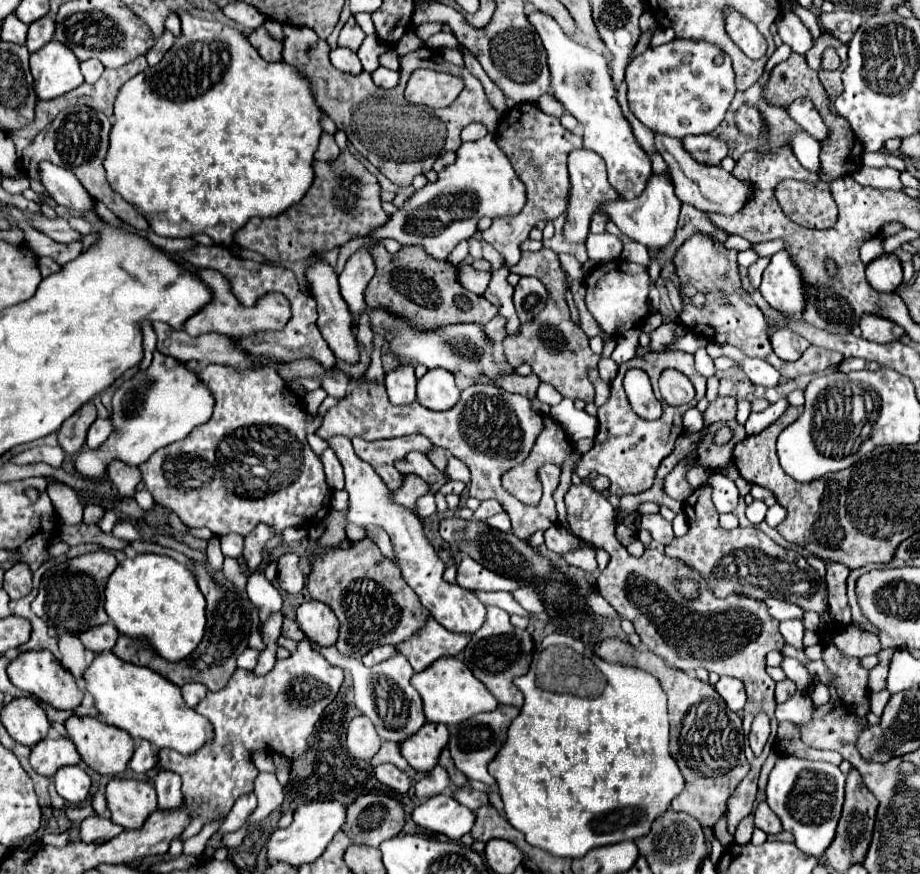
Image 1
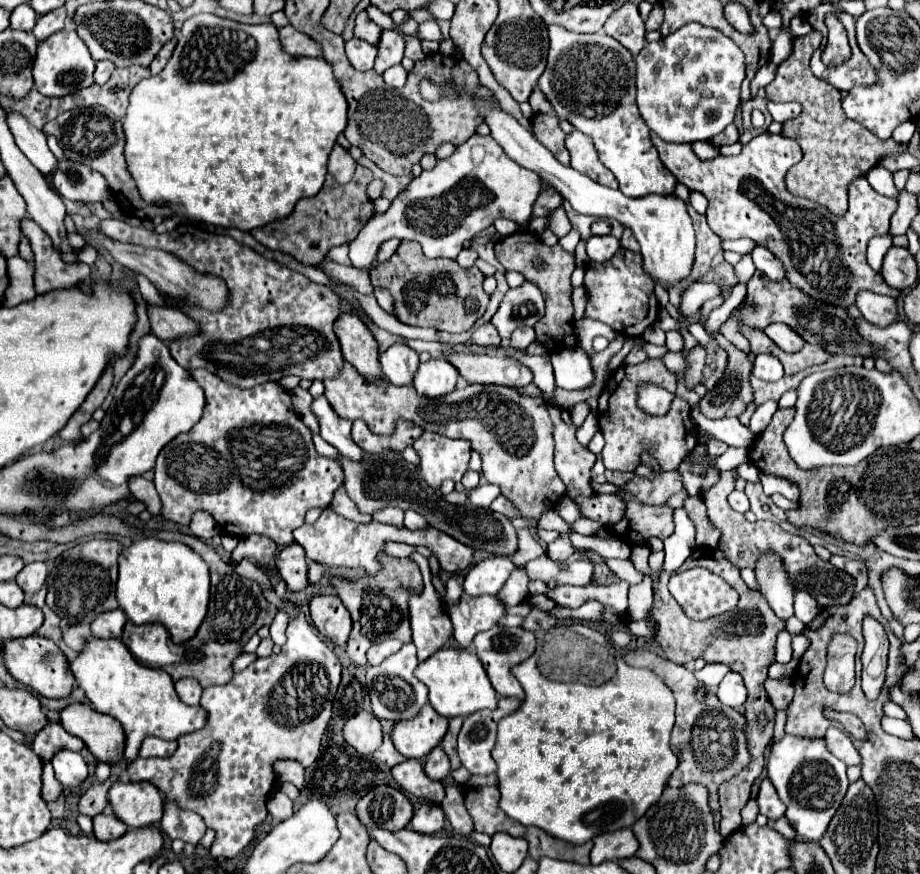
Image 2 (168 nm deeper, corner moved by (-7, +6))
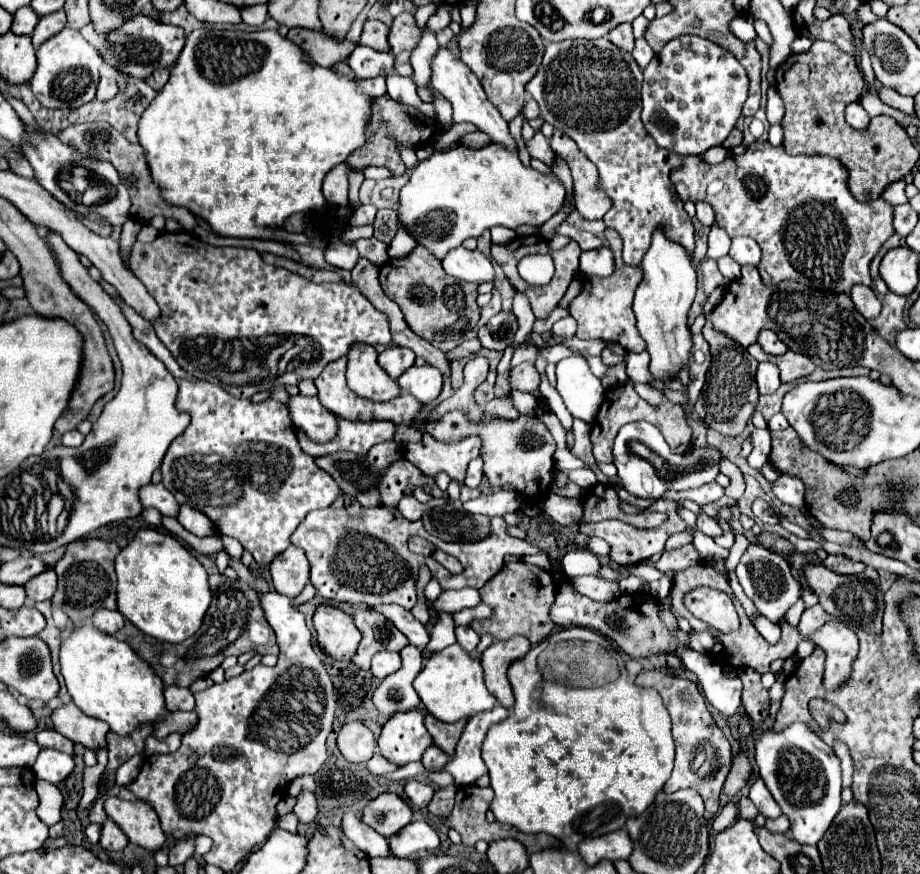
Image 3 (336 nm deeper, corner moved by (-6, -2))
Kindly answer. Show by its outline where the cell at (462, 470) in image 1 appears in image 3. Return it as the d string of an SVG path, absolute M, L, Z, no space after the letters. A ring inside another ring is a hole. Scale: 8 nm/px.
M477 457L469 463L469 469L467 469L467 479L465 479L465 485L469 487L477 487L481 483L481 477L483 477L483 459Z

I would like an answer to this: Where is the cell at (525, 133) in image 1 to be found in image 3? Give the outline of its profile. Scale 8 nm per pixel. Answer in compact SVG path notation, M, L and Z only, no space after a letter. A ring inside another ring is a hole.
M555 155L555 163L553 163L553 167L551 167L553 173L560 179L560 181L564 184L567 194L566 197L569 197L573 191L573 179L571 176L571 172L569 169L569 165L559 157L559 155Z

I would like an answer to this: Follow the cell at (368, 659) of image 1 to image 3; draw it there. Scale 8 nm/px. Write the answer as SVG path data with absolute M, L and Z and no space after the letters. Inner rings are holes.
M379 651L375 657L373 657L373 663L371 663L371 673L379 679L387 677L389 673L395 673L395 669L401 667L401 655L395 653L395 651Z

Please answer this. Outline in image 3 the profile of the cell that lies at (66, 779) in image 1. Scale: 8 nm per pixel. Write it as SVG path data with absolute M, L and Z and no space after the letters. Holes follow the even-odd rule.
M41 749L35 765L33 765L33 773L37 779L49 781L53 785L65 781L75 769L75 761L71 755L67 753L59 753L55 749Z

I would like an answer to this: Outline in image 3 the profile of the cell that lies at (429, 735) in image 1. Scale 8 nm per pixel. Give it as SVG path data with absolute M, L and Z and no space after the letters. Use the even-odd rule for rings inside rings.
M425 709L391 717L383 725L377 745L381 755L399 767L411 761L421 761L425 749L433 745L433 737L425 727Z

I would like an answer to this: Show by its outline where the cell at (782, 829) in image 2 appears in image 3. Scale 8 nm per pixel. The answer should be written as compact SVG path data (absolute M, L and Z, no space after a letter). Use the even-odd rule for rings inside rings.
M781 815L781 817L777 817L777 819L767 819L765 827L771 829L771 833L787 833L789 821L787 821L785 815Z

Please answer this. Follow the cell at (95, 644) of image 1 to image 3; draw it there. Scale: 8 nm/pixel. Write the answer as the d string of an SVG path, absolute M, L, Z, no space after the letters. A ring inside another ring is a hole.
M99 609L99 611L91 617L91 621L93 621L93 625L95 625L97 629L101 629L101 631L107 633L107 635L115 635L115 633L123 627L123 623L125 623L125 619L121 617L119 611L107 611L107 609Z

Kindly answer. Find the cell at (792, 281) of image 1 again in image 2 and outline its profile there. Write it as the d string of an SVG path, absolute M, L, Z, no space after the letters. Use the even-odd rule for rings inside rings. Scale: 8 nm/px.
M756 245L756 247L750 251L750 257L752 257L756 269L762 271L764 275L768 275L772 281L784 279L784 267L780 265L780 261L776 261L776 257L772 257L772 253L770 253L766 247Z

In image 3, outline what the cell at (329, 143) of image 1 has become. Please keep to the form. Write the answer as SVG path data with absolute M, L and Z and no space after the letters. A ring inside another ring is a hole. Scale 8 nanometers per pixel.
M335 165L323 181L323 195L333 207L347 207L347 167L345 165Z

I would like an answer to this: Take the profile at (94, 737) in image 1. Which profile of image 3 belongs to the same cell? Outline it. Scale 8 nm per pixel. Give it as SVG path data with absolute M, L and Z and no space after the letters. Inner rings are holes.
M67 703L67 705L61 705L59 709L55 709L51 719L53 719L55 731L59 731L63 737L71 739L73 743L81 743L85 749L91 749L95 753L101 749L107 749L109 725L99 719L87 717L73 703Z

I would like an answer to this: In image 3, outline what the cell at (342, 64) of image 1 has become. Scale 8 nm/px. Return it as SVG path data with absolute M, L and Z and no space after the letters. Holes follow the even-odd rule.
M357 45L351 53L351 57L347 59L349 67L353 69L357 79L371 79L371 77L379 77L379 75L389 75L393 69L393 53L381 53L375 51L371 47L363 47Z

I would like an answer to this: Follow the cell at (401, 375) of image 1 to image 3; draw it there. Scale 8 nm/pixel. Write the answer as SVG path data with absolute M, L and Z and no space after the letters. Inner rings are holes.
M391 345L379 355L379 365L387 371L387 375L393 381L397 381L413 363L415 363L415 353L407 347Z

